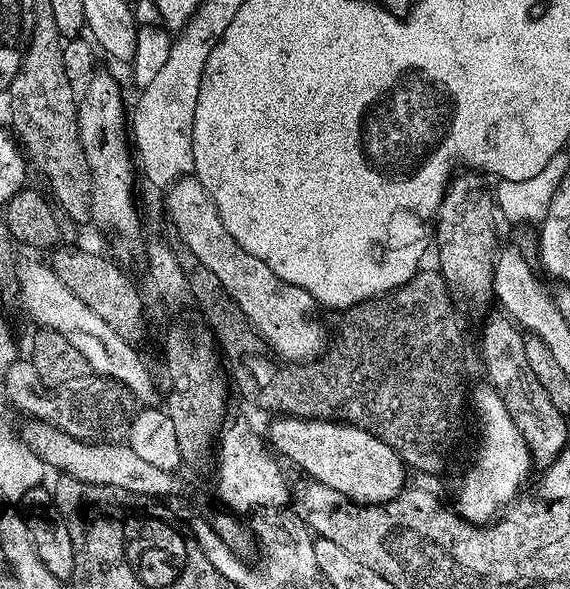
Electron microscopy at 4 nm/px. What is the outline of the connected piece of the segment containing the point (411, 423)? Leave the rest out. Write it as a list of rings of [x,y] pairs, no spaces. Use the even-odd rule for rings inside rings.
[[[193,264],[187,270],[187,290],[193,293],[193,298],[197,301],[197,306],[201,309],[201,314],[205,317],[207,325],[213,329],[216,345],[222,350],[225,349],[224,361],[227,364],[227,374],[231,379],[232,385],[241,389],[241,394],[249,402],[257,402],[257,406],[261,410],[277,410],[278,415],[292,416],[295,418],[327,418],[330,420],[340,420],[342,422],[350,422],[353,426],[363,428],[367,432],[371,432],[371,436],[375,436],[379,440],[383,440],[383,444],[387,444],[394,450],[396,454],[401,456],[401,461],[406,467],[422,470],[425,474],[437,474],[445,466],[445,461],[449,458],[449,449],[457,442],[457,437],[461,434],[461,425],[465,422],[465,406],[467,410],[467,390],[465,394],[465,338],[461,335],[461,326],[457,323],[457,314],[453,311],[453,304],[449,300],[451,295],[450,287],[445,281],[445,277],[441,275],[440,269],[433,270],[418,269],[411,280],[407,280],[407,284],[403,284],[392,293],[381,294],[378,298],[369,299],[367,304],[354,306],[348,311],[349,314],[345,318],[345,331],[341,334],[341,339],[337,343],[330,345],[320,358],[313,359],[312,362],[290,362],[288,364],[277,364],[281,366],[273,367],[269,362],[261,362],[261,350],[263,351],[263,343],[258,337],[253,327],[241,317],[240,314],[231,313],[231,303],[227,292],[223,288],[223,284],[219,284],[219,280],[215,276],[215,272],[211,272],[211,268],[203,268],[202,266]]]

